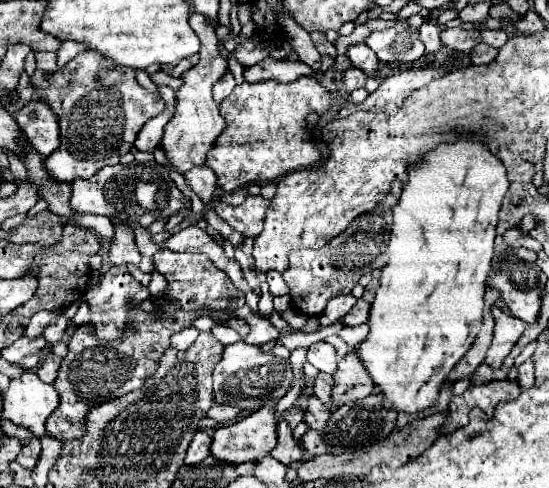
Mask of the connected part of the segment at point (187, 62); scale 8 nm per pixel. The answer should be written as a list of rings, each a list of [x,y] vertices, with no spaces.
[[[189,56],[189,58],[181,60],[175,68],[165,68],[165,66],[163,66],[163,72],[167,72],[169,76],[181,76],[185,70],[189,70],[189,68],[195,66],[195,64],[197,64],[197,56]]]

